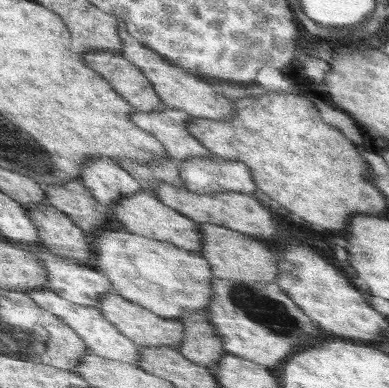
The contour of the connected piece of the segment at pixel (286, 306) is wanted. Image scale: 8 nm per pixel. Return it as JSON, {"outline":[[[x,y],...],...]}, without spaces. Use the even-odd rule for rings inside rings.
{"outline":[[[213,277],[211,279],[211,290],[213,290],[214,295],[209,307],[204,311],[206,311],[207,320],[219,332],[223,349],[231,355],[237,355],[241,359],[259,363],[275,372],[279,370],[287,357],[303,351],[301,347],[309,347],[309,345],[313,347],[313,345],[323,341],[323,331],[317,325],[313,325],[313,321],[285,295],[285,292],[275,282],[257,283],[257,281]]]}

